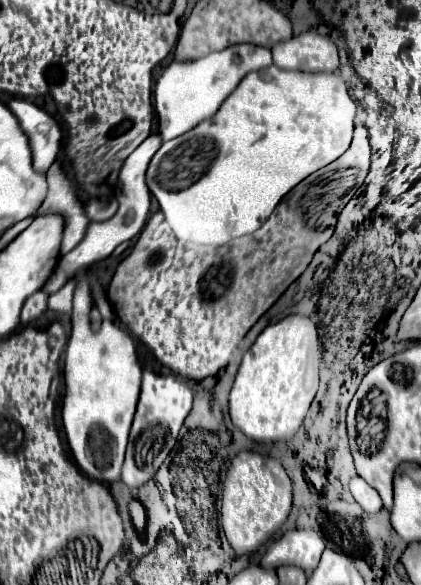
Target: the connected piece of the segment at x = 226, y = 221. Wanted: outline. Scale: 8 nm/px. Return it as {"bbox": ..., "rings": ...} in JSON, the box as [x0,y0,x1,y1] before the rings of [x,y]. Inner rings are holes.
{"bbox":[146,65,356,247],"rings":[[[276,65],[250,71],[212,119],[160,145],[150,159],[146,185],[178,239],[214,247],[226,245],[236,237],[260,229],[290,189],[314,171],[336,161],[350,147],[354,115],[356,103],[350,99],[346,81],[338,73],[286,71]]]}

